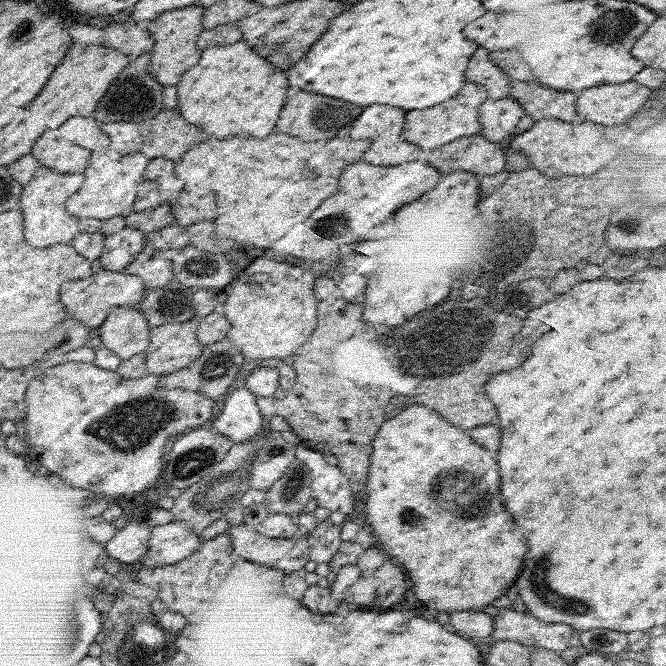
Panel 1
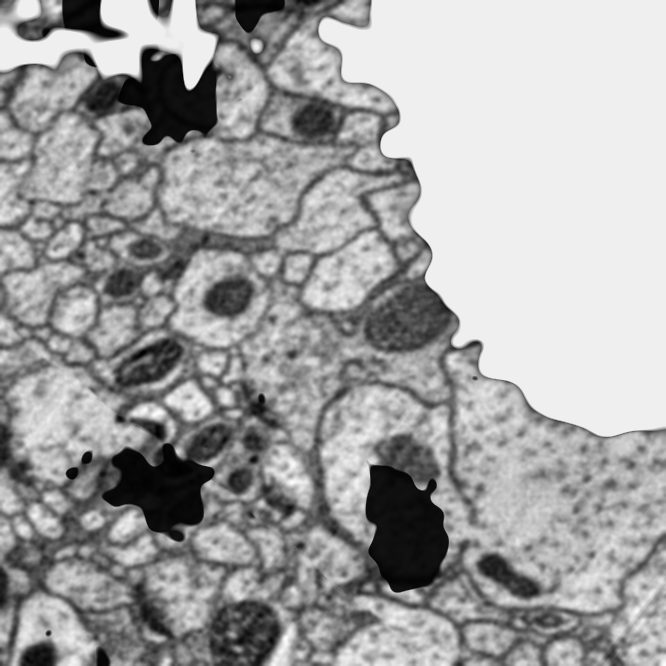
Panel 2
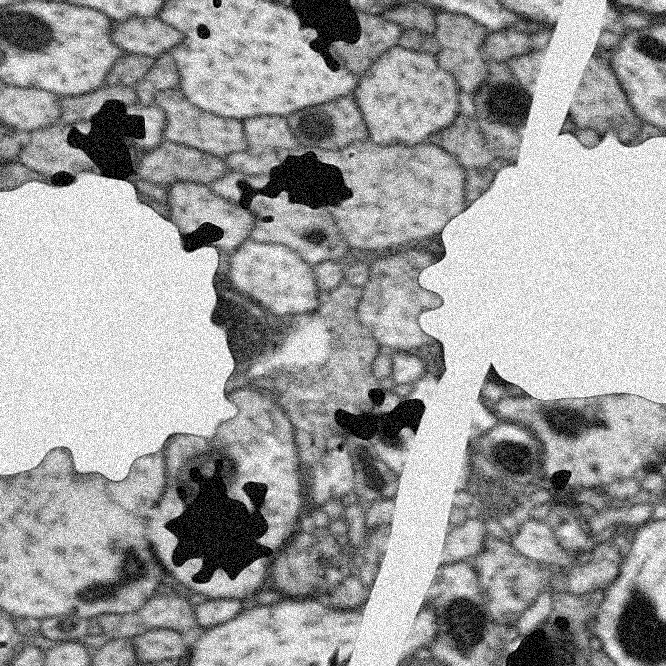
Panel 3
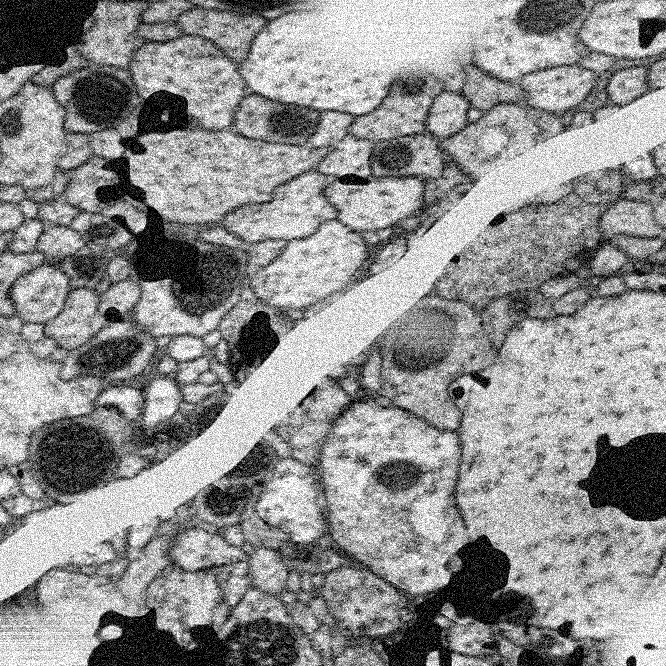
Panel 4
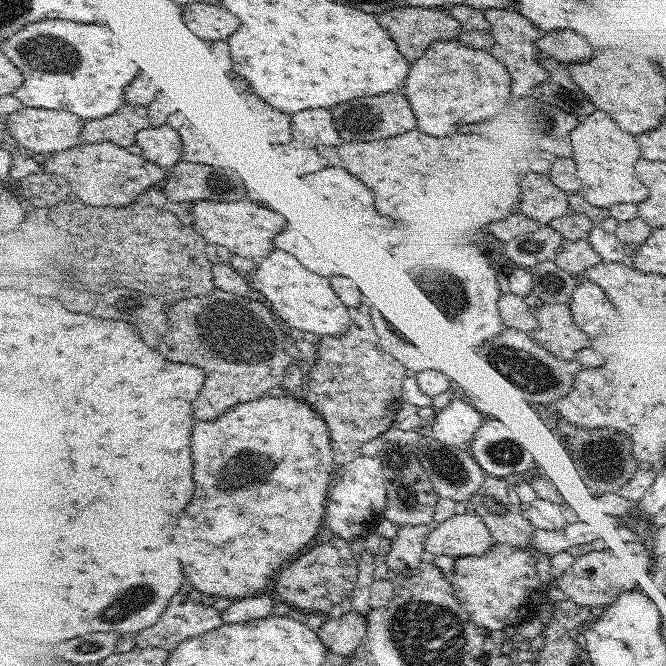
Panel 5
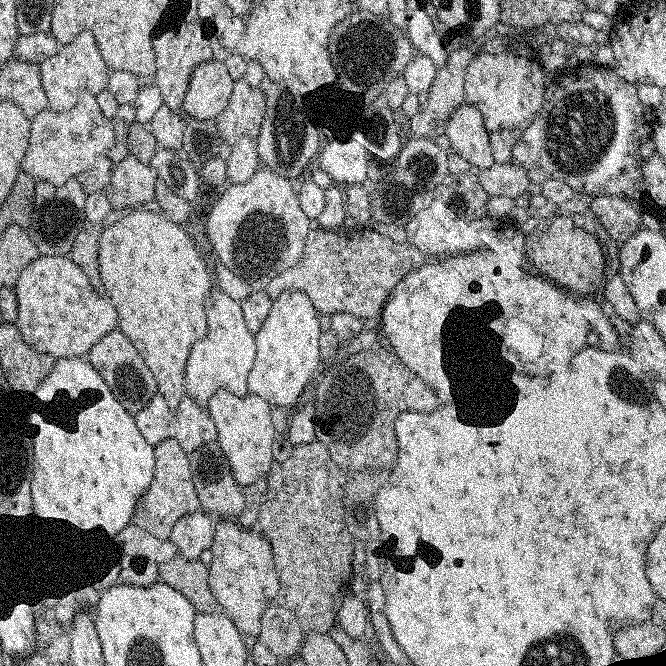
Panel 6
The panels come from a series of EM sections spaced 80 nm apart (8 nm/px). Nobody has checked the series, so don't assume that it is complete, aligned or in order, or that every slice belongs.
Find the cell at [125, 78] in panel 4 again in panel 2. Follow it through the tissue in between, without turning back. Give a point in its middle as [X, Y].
[120, 131]

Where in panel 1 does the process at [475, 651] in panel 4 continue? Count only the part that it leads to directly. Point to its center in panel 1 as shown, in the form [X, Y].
[509, 625]

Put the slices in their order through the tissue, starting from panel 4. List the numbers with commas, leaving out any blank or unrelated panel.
4, 6, 5, 2, 3, 1

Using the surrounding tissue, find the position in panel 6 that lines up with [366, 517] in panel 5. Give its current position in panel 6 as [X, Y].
[495, 239]

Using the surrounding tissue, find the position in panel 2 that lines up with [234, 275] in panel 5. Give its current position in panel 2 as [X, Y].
[410, 259]

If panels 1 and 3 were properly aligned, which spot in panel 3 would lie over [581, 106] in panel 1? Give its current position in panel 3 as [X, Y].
[48, 109]

